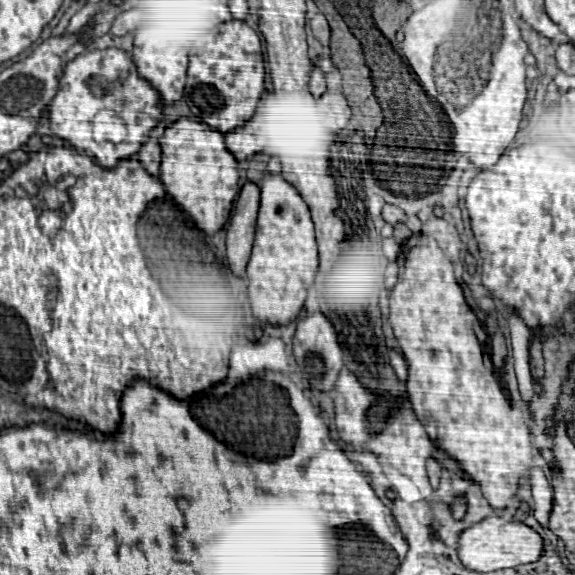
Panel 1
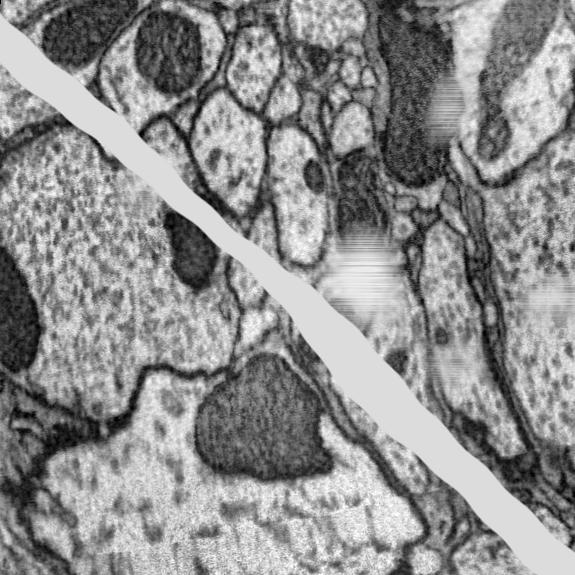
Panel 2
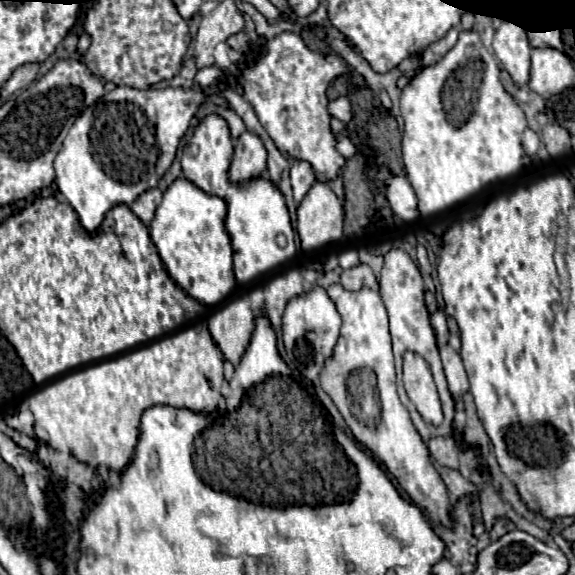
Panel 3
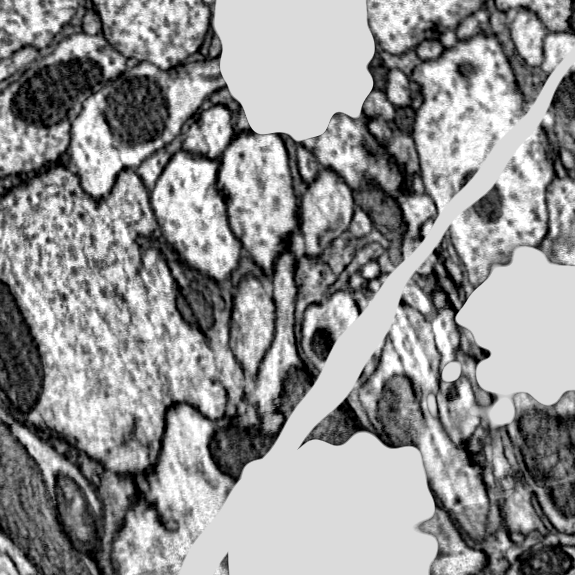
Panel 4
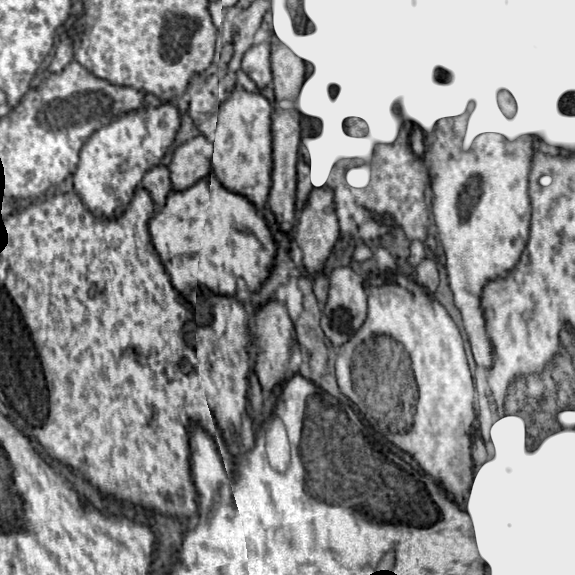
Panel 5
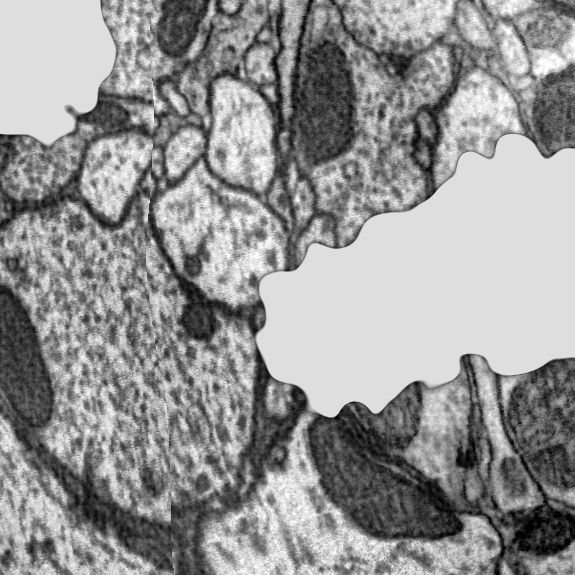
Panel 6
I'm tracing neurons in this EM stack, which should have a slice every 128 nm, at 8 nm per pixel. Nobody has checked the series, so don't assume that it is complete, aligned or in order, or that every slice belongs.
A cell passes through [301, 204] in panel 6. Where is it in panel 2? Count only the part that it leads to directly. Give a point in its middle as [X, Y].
[338, 95]

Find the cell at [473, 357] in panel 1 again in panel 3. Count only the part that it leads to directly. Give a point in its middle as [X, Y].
[401, 285]

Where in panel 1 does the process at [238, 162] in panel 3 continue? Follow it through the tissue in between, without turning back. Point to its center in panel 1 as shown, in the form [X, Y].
[243, 144]

